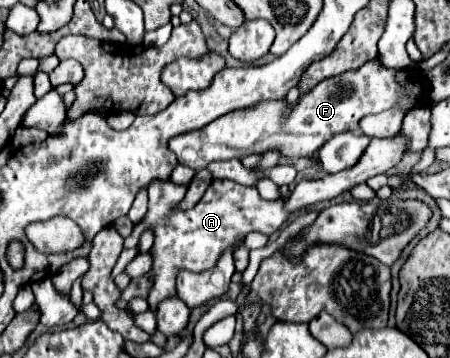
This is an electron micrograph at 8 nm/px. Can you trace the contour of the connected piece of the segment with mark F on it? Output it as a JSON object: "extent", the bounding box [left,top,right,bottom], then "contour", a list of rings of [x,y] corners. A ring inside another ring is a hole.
{"extent":[168,58,428,172],"contour":[[[372,58],[356,70],[318,82],[314,88],[300,94],[294,104],[290,104],[286,96],[278,100],[262,100],[250,108],[228,112],[200,130],[174,136],[168,146],[180,164],[196,172],[214,160],[242,160],[250,154],[264,154],[268,150],[278,150],[284,158],[306,158],[316,154],[334,134],[354,132],[358,122],[368,114],[378,114],[390,108],[408,112],[418,104],[428,104],[428,92],[428,84],[420,70],[396,70],[384,66],[378,58]]]}

